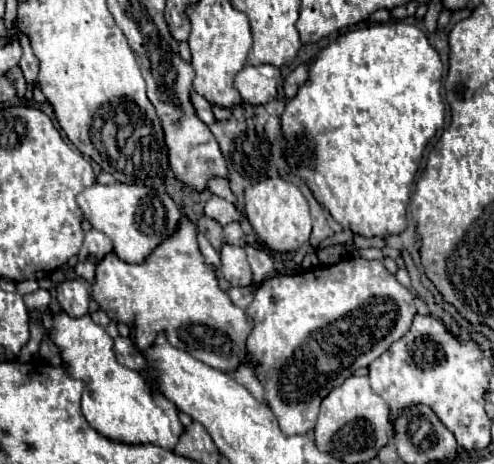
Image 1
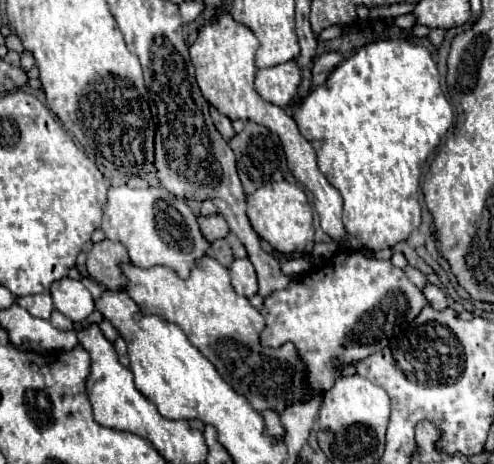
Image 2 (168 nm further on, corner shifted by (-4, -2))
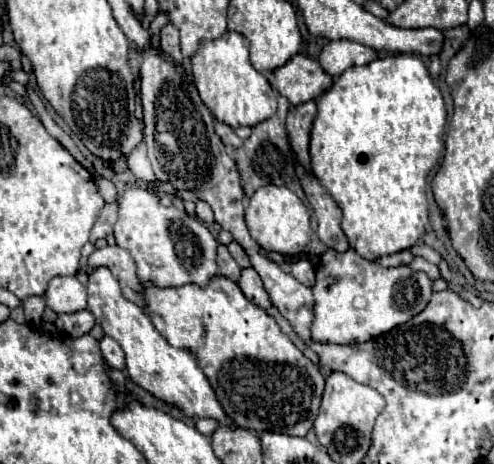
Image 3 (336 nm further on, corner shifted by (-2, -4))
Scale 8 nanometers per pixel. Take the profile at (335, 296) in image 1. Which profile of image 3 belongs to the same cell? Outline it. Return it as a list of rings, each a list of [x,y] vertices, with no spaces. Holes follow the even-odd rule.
[[[328,249],[316,269],[312,291],[316,299],[312,339],[340,345],[362,343],[406,323],[424,311],[434,293],[432,279],[424,271],[412,271],[408,265],[382,267],[358,257],[354,249],[344,253]]]

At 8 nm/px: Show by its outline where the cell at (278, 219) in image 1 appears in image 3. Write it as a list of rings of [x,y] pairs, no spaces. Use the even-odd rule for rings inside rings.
[[[264,185],[260,187],[246,207],[246,225],[252,239],[266,251],[278,251],[282,255],[300,255],[310,243],[310,213],[306,205],[286,187]]]

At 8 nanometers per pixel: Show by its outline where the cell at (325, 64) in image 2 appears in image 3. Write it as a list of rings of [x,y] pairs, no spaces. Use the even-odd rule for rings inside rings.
[[[340,39],[328,43],[320,53],[320,63],[330,75],[340,75],[344,69],[352,65],[368,65],[376,59],[378,53],[372,47],[366,47],[356,41]]]

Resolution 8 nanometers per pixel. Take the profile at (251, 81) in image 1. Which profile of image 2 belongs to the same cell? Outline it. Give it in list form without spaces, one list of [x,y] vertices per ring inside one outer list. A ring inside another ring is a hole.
[[[294,61],[276,65],[276,67],[268,67],[268,69],[258,69],[254,85],[262,99],[278,107],[284,107],[292,101],[292,97],[298,91],[300,69]]]

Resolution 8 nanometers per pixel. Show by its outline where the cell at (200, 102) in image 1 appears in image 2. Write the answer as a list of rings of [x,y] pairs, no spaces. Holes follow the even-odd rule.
[[[210,107],[210,115],[212,115],[212,121],[214,121],[214,125],[216,125],[216,129],[218,129],[218,133],[228,141],[228,139],[232,139],[236,133],[234,133],[234,129],[232,129],[232,121],[226,117],[226,115],[222,115],[222,113],[218,113],[218,109],[214,109],[214,107]]]

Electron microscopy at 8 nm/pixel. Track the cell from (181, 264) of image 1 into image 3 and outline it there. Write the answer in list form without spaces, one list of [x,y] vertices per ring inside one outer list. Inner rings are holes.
[[[214,277],[206,289],[198,285],[168,287],[168,289],[144,285],[144,295],[148,303],[146,315],[150,317],[154,327],[168,339],[170,345],[188,349],[196,355],[198,367],[204,371],[224,413],[234,421],[234,425],[258,433],[272,431],[296,437],[304,437],[312,429],[324,393],[326,377],[290,341],[290,337],[280,331],[274,317],[270,317],[262,307],[248,303],[238,283],[226,277]]]

